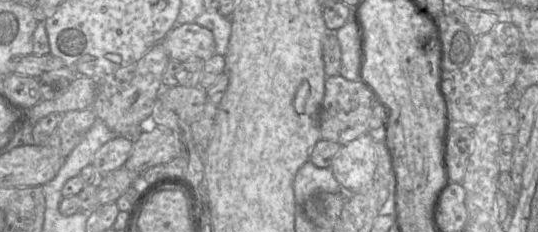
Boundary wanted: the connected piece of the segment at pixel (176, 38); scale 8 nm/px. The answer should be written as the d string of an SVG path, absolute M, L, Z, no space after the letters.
M197 23L176 25L164 37L162 43L172 60L208 60L216 53L213 33Z

